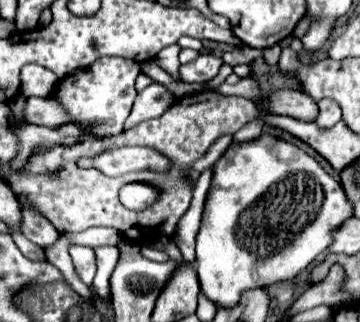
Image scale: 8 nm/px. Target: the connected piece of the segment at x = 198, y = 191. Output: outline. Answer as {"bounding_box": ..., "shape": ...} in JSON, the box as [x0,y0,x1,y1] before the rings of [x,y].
{"bounding_box":[174,169,210,263],"shape":[[[210,169],[204,171],[198,179],[198,183],[194,185],[192,193],[192,203],[188,207],[188,211],[184,213],[184,217],[180,219],[176,233],[174,233],[174,241],[178,245],[178,249],[182,251],[182,257],[188,263],[194,263],[194,247],[196,247],[196,235],[200,231],[202,220],[202,209],[204,209],[204,199],[206,199],[206,191],[210,187]]]}

